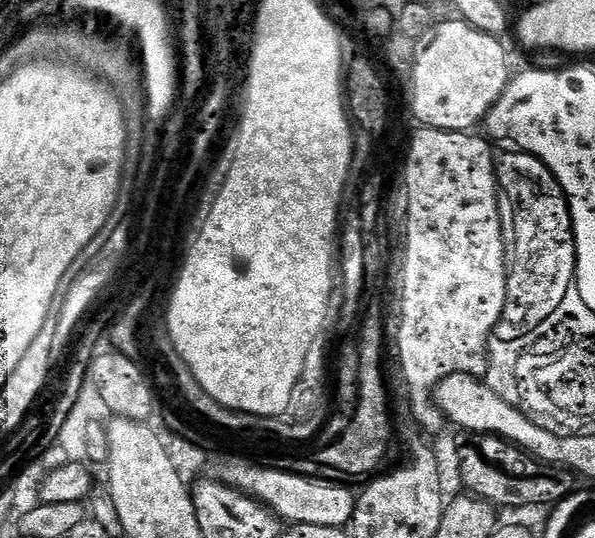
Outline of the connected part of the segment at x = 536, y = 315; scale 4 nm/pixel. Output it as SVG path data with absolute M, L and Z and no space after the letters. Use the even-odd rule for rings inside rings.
M525 152L514 154L499 153L496 158L498 184L504 198L510 202L513 213L514 233L512 235L512 253L508 258L508 266L512 276L506 280L506 303L504 312L498 321L496 338L499 343L505 339L517 338L539 321L549 323L547 314L561 311L569 290L575 285L574 269L578 267L576 256L576 240L574 239L574 221L570 215L570 204L566 193L556 180L556 176L539 158Z

